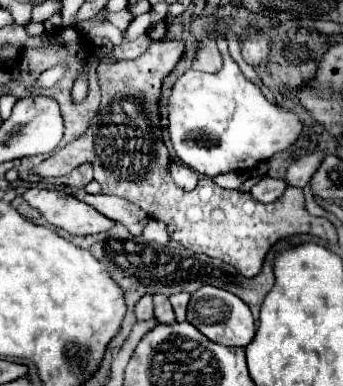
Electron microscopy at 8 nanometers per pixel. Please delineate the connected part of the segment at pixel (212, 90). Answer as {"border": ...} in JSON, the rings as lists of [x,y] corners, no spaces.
{"border":[[[219,36],[217,46],[223,57],[223,68],[216,74],[190,70],[178,78],[170,96],[168,130],[172,146],[188,168],[208,178],[224,172],[244,174],[258,162],[270,160],[276,152],[288,150],[302,134],[302,120],[264,98],[264,94],[244,78],[232,60],[227,40]]]}

